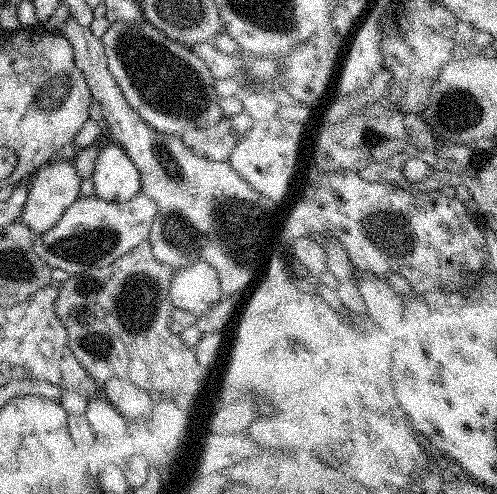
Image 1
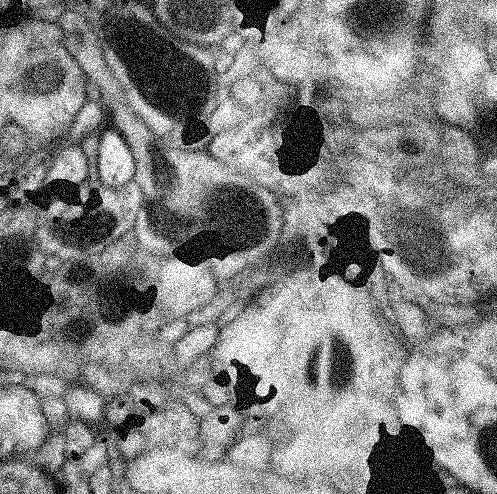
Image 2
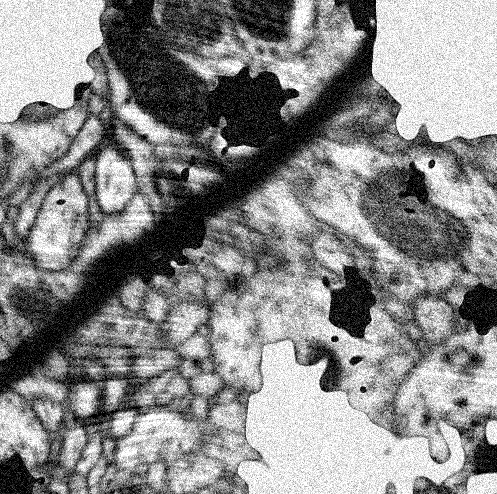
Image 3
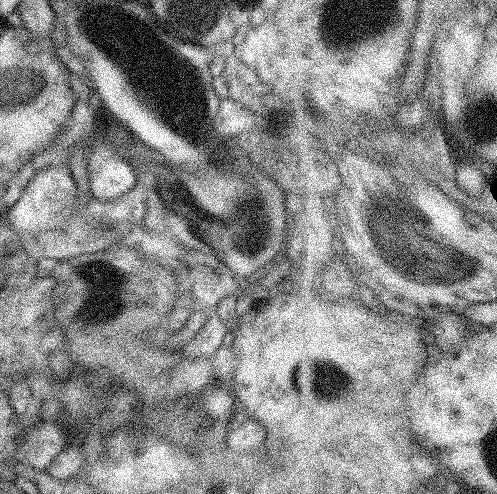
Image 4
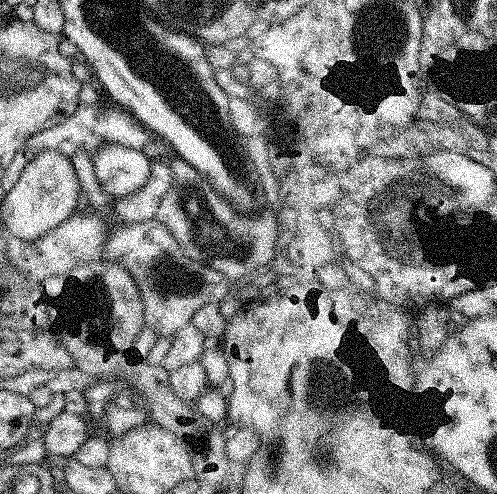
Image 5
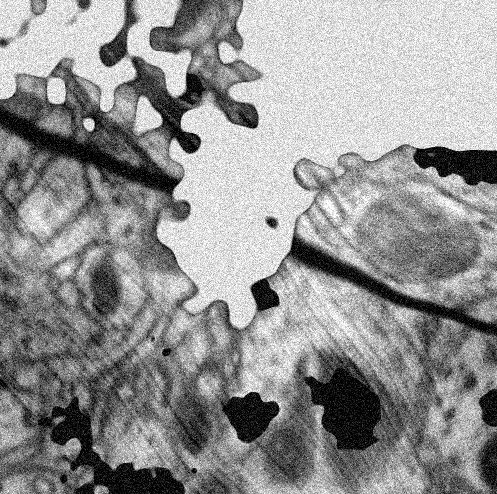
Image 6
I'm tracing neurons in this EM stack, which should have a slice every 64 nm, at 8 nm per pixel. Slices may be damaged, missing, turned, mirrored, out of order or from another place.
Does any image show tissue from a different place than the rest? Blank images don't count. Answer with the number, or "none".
none

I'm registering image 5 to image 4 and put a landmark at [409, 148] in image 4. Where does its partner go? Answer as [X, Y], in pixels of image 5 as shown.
[436, 137]

